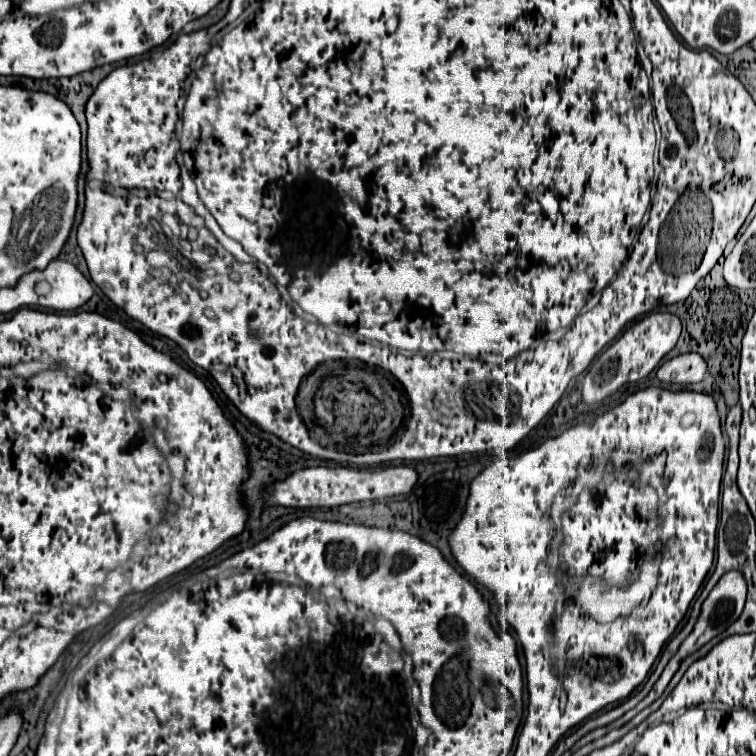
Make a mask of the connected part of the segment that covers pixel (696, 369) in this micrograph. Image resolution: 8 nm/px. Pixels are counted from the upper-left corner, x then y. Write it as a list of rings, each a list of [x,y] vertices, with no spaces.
[[[684,353],[674,359],[668,359],[656,373],[662,383],[678,383],[692,385],[704,379],[708,373],[708,365],[700,353]]]

